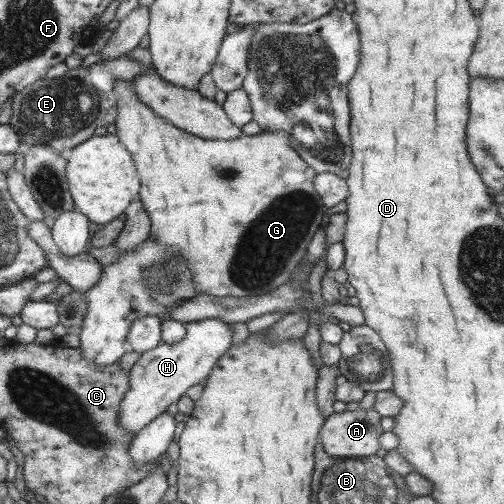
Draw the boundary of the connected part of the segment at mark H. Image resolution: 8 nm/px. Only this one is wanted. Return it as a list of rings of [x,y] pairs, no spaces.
[[[215,318],[185,323],[185,336],[179,342],[163,343],[142,352],[128,370],[130,390],[123,395],[123,400],[119,403],[119,428],[134,435],[151,423],[151,420],[155,420],[161,412],[165,412],[169,404],[177,403],[185,390],[201,380],[205,381],[215,362],[232,346],[229,344],[232,334],[227,330],[227,325]]]

